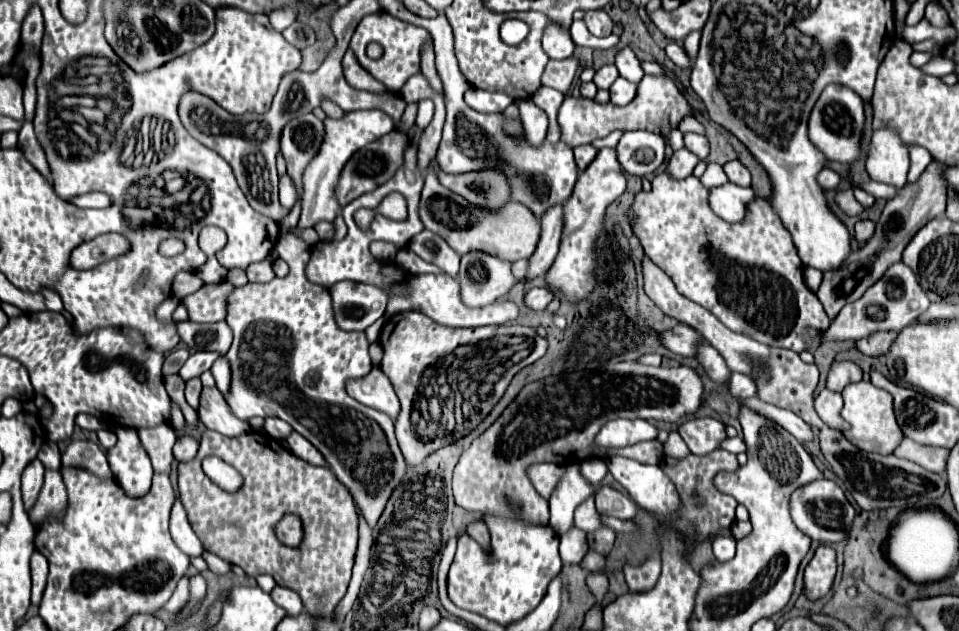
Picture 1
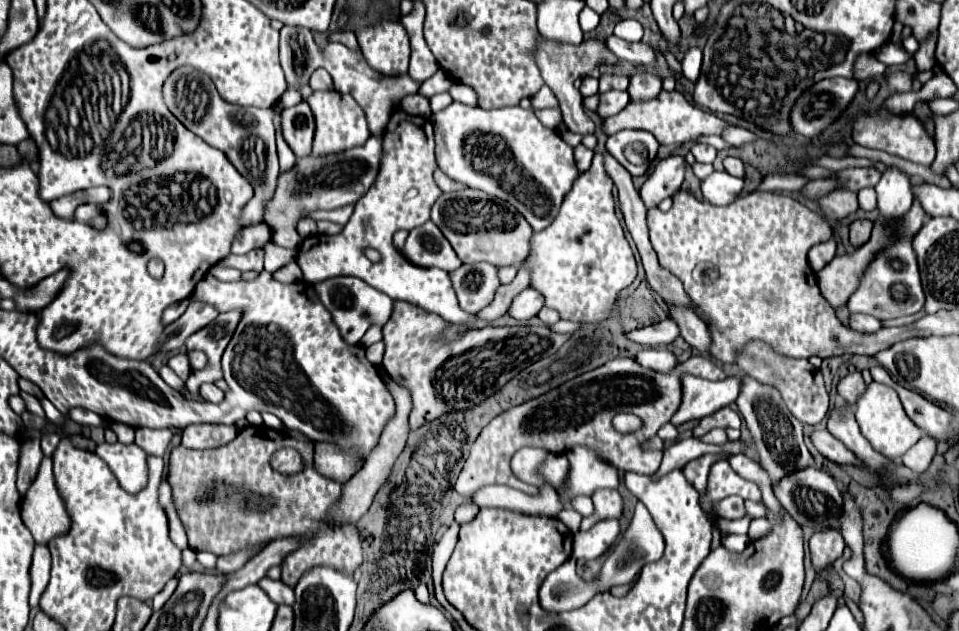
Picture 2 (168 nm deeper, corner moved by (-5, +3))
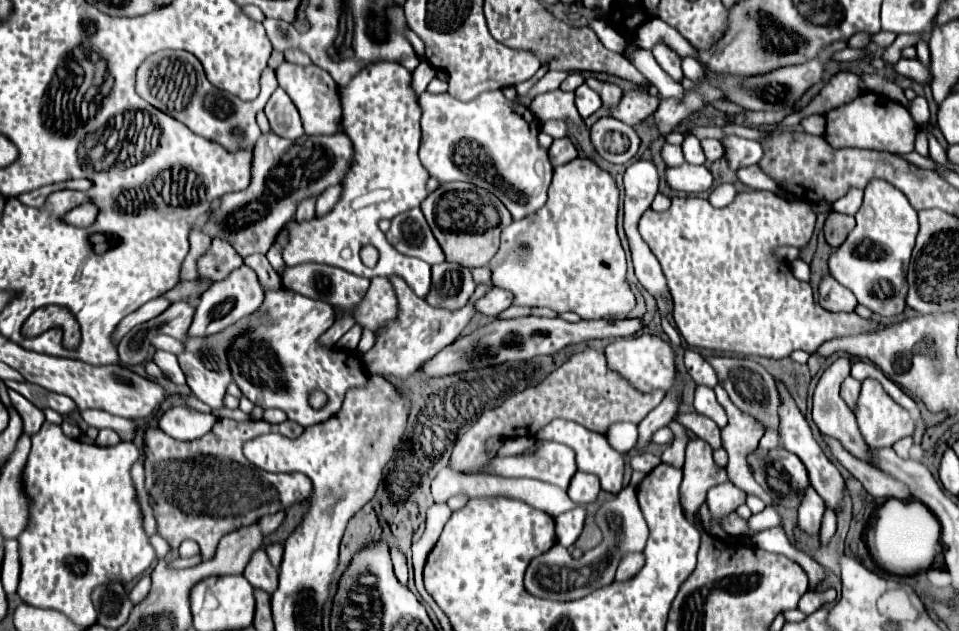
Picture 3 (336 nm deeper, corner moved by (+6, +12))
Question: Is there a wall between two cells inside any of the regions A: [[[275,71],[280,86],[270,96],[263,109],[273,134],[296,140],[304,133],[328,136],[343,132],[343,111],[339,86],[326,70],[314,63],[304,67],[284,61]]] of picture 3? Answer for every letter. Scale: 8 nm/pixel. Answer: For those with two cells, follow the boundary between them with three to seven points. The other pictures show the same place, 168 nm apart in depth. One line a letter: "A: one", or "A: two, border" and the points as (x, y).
A: two, border (279, 88), (294, 104), (305, 132)

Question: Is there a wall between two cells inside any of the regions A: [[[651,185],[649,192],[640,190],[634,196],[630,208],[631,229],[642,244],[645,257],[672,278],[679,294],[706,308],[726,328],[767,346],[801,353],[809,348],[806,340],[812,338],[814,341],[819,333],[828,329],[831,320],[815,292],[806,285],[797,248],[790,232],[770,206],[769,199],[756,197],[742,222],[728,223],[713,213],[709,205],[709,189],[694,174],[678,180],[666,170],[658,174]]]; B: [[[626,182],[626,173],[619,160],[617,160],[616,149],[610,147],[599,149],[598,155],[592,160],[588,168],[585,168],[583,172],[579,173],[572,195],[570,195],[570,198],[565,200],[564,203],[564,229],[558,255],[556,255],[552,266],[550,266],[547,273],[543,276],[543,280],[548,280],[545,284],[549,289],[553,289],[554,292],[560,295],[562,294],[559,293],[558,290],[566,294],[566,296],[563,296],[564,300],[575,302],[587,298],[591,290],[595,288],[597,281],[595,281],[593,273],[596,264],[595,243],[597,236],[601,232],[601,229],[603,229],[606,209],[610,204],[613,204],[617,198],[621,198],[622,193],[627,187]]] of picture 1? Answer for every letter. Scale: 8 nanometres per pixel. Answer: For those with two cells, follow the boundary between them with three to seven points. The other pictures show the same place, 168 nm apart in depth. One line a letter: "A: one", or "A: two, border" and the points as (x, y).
A: one
B: one

